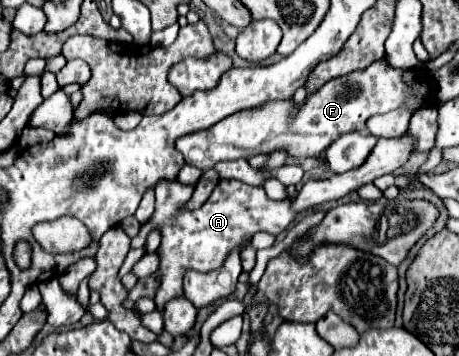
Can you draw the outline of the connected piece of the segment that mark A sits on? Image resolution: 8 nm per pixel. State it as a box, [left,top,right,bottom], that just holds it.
[131,136,413,312]

